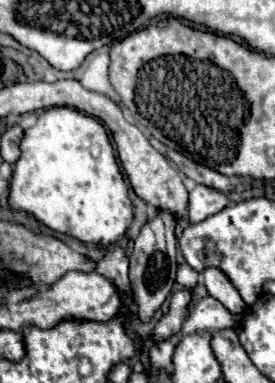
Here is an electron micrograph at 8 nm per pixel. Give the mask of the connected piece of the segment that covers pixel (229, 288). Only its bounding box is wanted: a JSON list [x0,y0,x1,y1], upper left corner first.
[202,267,248,313]

